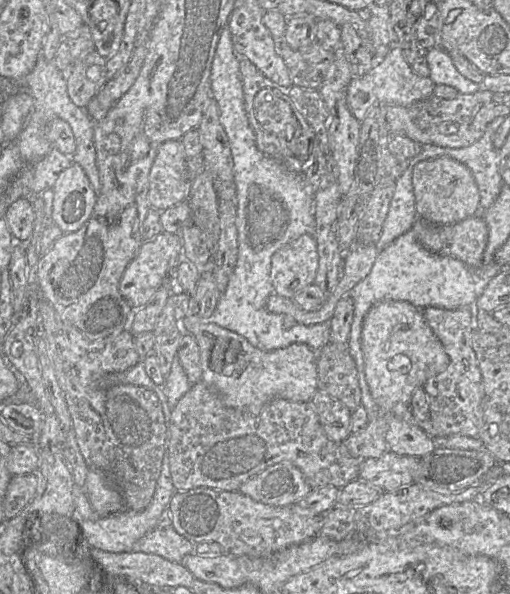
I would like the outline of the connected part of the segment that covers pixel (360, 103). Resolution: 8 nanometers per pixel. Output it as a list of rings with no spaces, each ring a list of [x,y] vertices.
[[[396,47],[369,72],[352,78],[347,90],[347,104],[352,115],[361,122],[375,105],[407,106],[432,96],[435,85],[429,76],[416,74],[404,59],[403,50]]]

